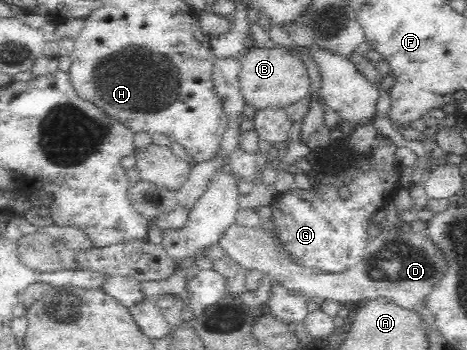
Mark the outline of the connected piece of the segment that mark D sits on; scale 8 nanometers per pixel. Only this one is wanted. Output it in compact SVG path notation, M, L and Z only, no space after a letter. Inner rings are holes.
M401 188L393 203L397 212L393 228L369 237L365 254L351 270L342 274L324 274L296 266L285 255L279 253L274 237L262 226L241 226L235 222L225 231L219 245L245 273L257 270L262 276L269 276L274 285L291 291L295 296L303 295L308 299L317 296L337 300L343 304L356 304L361 300L381 296L396 302L399 306L418 308L426 302L439 282L442 282L442 278L447 276L449 258L426 232L413 232L401 221L406 205L412 203L409 191ZM401 228L406 229L401 231Z

